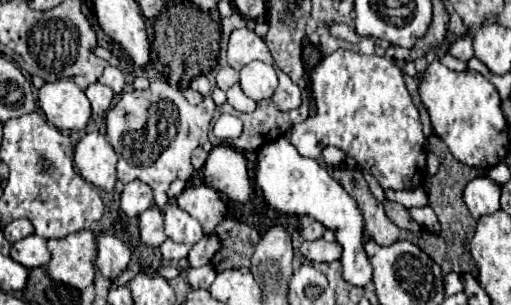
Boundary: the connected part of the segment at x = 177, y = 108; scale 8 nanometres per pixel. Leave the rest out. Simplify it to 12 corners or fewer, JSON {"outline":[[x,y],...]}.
{"outline":[[166,80],[106,112],[118,180],[162,208],[194,172],[214,100],[190,106]]}

